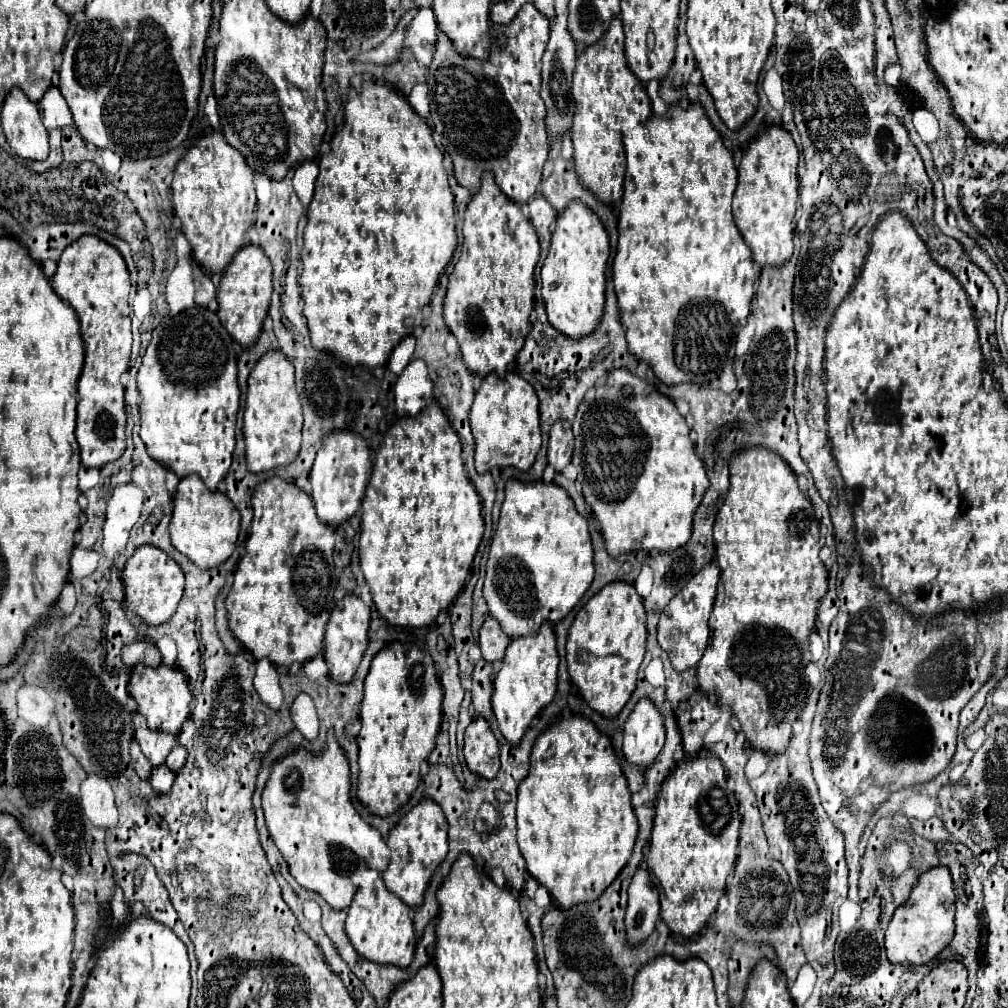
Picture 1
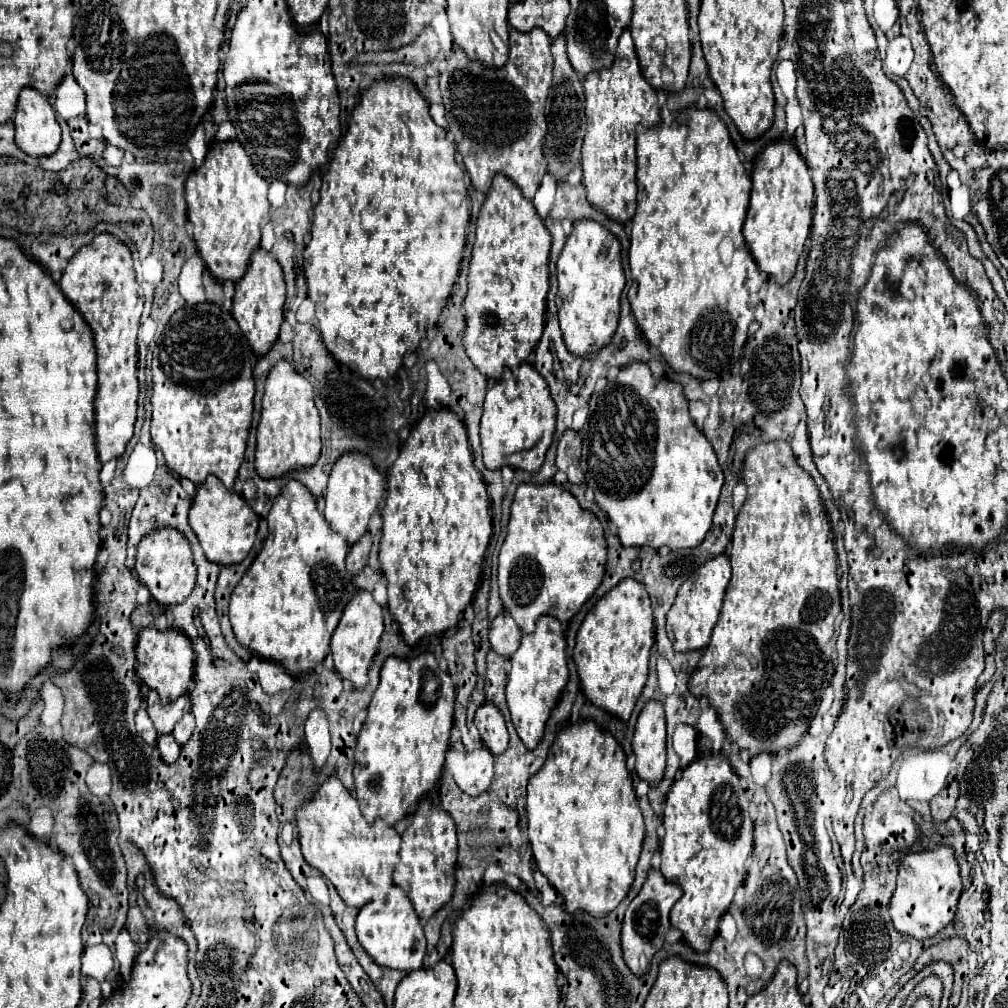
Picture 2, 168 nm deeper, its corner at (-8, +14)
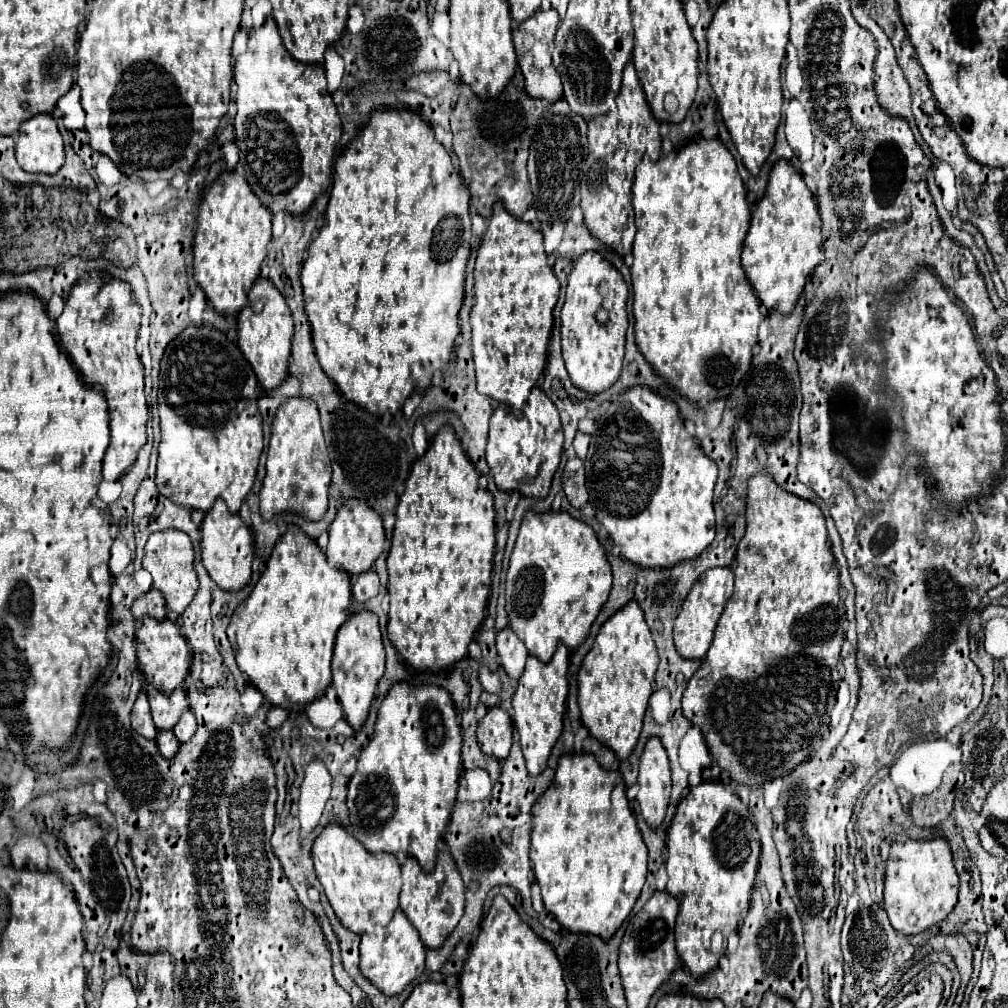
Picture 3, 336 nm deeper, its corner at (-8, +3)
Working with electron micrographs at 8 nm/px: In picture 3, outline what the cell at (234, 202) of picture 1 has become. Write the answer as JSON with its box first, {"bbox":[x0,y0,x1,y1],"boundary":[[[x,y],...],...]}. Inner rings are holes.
{"bbox":[192,171,272,315],"boundary":[[[222,171],[206,191],[198,207],[198,227],[192,247],[194,279],[218,313],[238,315],[240,309],[246,307],[246,295],[260,275],[260,265],[272,239],[270,219],[272,211],[264,209],[260,199],[252,195],[248,181],[236,171]]]}

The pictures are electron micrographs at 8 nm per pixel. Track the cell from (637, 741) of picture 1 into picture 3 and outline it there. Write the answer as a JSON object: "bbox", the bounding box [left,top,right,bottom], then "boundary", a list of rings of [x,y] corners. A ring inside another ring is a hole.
{"bbox":[636,737,672,827],"boundary":[[[650,737],[646,741],[644,753],[640,757],[638,785],[640,791],[636,799],[640,803],[642,817],[648,821],[650,827],[658,827],[664,819],[672,787],[668,755],[658,737]]]}

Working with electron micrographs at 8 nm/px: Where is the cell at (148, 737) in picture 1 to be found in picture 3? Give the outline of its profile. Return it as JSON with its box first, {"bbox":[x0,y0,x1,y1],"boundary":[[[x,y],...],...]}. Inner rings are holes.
{"bbox":[148,687,188,731],"boundary":[[[148,687],[148,699],[150,699],[154,725],[158,731],[172,731],[180,715],[188,709],[188,697],[184,687],[178,687],[170,697],[156,691],[154,687]]]}

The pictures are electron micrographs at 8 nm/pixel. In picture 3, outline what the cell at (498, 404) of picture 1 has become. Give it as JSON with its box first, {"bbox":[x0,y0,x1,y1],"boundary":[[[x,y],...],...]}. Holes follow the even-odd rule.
{"bbox":[486,387,562,497],"boundary":[[[534,387],[526,409],[498,405],[490,417],[490,433],[486,447],[486,461],[500,491],[520,491],[528,497],[546,497],[554,471],[562,455],[562,425],[554,403],[540,387]]]}

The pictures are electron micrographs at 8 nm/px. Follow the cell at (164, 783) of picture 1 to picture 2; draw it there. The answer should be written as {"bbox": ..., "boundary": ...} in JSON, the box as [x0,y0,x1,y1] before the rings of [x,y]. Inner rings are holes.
{"bbox":[156,734,180,764],"boundary":[[[164,734],[164,736],[158,736],[156,740],[156,746],[160,748],[160,754],[162,754],[162,760],[172,764],[178,760],[180,756],[180,744],[174,740],[172,734]]]}

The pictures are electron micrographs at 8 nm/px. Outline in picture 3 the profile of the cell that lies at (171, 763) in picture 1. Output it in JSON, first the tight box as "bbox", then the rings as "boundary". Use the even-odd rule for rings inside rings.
{"bbox":[174,711,196,743],"boundary":[[[186,711],[186,713],[180,717],[180,721],[176,723],[174,735],[178,737],[180,743],[186,743],[186,741],[190,741],[190,737],[194,735],[194,731],[196,731],[196,719],[194,719],[194,715],[192,715],[190,711]]]}

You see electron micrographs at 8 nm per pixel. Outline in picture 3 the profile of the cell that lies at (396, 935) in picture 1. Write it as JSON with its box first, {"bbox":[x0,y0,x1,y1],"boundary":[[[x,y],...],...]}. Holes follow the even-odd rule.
{"bbox":[360,909,424,995],"boundary":[[[398,909],[392,921],[384,927],[374,927],[360,937],[360,969],[368,981],[372,981],[382,993],[398,995],[406,985],[416,981],[424,973],[424,945],[416,929],[408,923],[402,909]]]}

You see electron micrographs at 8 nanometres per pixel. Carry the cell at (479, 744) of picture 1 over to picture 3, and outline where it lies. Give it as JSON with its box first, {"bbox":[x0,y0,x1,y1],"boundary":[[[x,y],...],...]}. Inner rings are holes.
{"bbox":[478,707,512,759],"boundary":[[[492,707],[478,723],[480,749],[496,759],[504,759],[512,747],[512,721],[506,709]]]}

